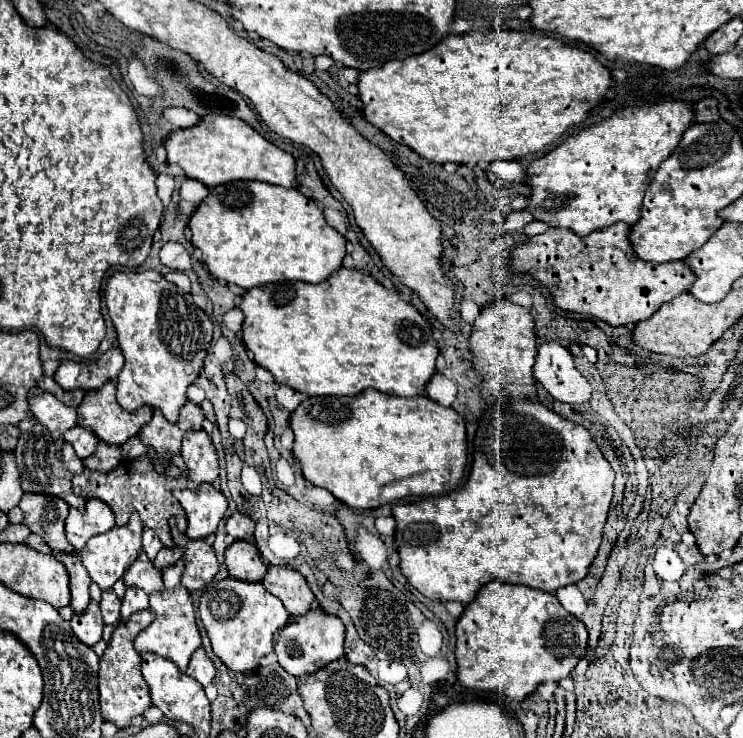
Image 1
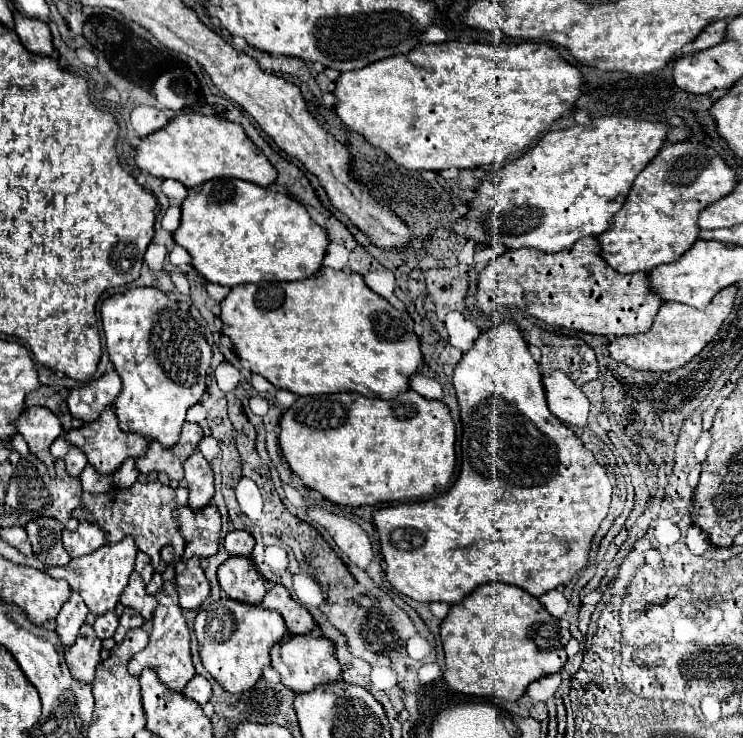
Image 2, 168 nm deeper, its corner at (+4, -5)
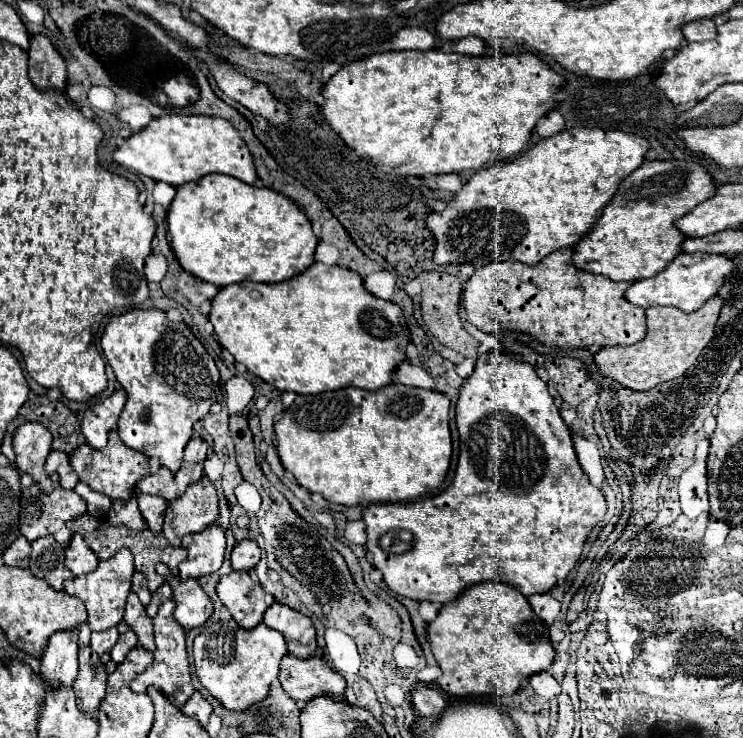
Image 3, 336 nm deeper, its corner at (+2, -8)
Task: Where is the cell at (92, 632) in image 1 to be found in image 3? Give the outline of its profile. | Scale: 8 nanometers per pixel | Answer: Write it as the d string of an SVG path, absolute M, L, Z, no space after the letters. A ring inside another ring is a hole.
M90 647L80 649L78 659L80 659L80 671L78 671L78 679L74 683L76 703L82 713L96 719L98 707L100 707L102 699L106 697L108 675L104 671L104 665L100 663L100 657Z

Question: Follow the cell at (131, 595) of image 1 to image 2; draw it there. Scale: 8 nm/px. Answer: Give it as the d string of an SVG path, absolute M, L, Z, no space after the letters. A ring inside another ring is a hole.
M126 608L124 614L120 616L120 624L118 624L116 632L114 632L114 640L116 640L116 642L122 642L124 636L126 636L126 632L128 632L130 628L136 628L136 626L142 626L142 624L144 624L142 614L136 612L134 608Z

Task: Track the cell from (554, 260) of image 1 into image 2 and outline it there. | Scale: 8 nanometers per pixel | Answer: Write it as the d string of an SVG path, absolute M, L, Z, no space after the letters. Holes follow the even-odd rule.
M586 236L574 248L546 254L536 248L518 248L494 258L482 272L478 282L476 306L482 312L492 312L500 306L518 306L546 324L602 334L628 336L648 332L654 316L664 300L652 292L650 274L622 274L600 256L600 242Z

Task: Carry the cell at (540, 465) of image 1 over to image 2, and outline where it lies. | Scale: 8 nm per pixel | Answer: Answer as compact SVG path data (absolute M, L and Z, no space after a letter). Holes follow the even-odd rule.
M504 320L496 324L494 328L482 332L472 348L462 356L458 366L454 368L452 384L456 388L458 404L460 404L460 418L462 418L462 466L460 466L460 476L454 482L454 486L430 500L424 502L408 502L408 504L396 504L390 508L380 508L374 512L374 526L378 528L380 534L380 552L386 560L386 578L388 582L402 594L406 594L412 600L418 602L446 602L446 604L458 604L462 602L474 588L486 584L486 582L506 582L514 584L528 594L540 598L548 590L554 590L560 584L570 584L572 578L586 566L588 562L588 552L590 552L590 542L594 534L600 528L600 522L608 514L608 504L612 496L612 484L606 476L606 470L598 464L594 454L584 448L580 438L566 426L560 424L558 418L546 408L546 398L542 396L542 374L538 370L538 364L534 362L528 344L522 338L520 328L512 320Z

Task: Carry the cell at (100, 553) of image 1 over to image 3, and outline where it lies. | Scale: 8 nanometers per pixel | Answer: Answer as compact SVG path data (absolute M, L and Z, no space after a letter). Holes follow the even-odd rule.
M118 551L116 557L112 557L108 563L100 563L92 575L76 577L74 581L68 581L64 585L64 591L72 597L78 597L86 609L88 609L88 625L92 631L106 631L110 627L116 627L124 617L124 605L126 597L130 593L132 585L132 553L130 551Z

